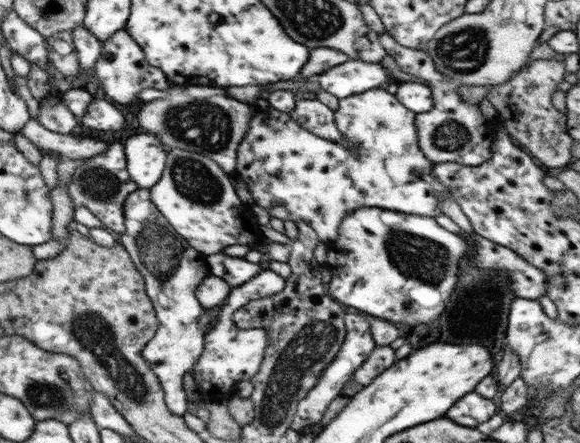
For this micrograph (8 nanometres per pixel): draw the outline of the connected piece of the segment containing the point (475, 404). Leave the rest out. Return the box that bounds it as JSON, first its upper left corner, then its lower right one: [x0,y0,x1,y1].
[447,393,499,427]

